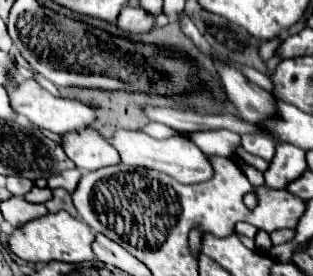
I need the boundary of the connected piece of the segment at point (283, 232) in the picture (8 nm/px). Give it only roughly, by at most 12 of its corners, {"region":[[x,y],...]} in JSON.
{"region":[[278,229],[274,231],[272,243],[282,243],[292,241],[296,235],[294,229]]}

